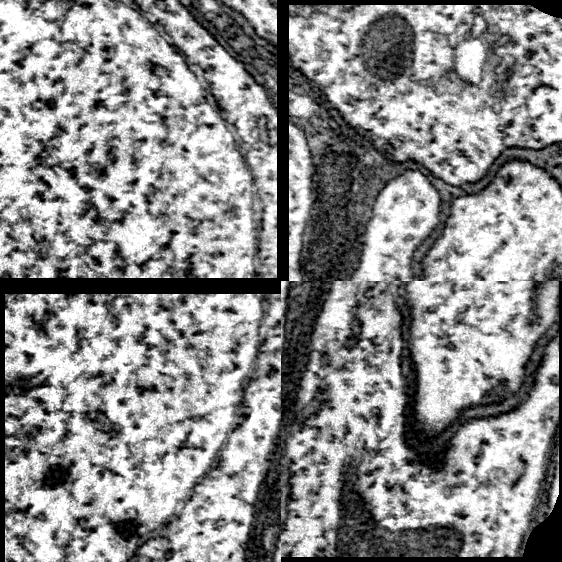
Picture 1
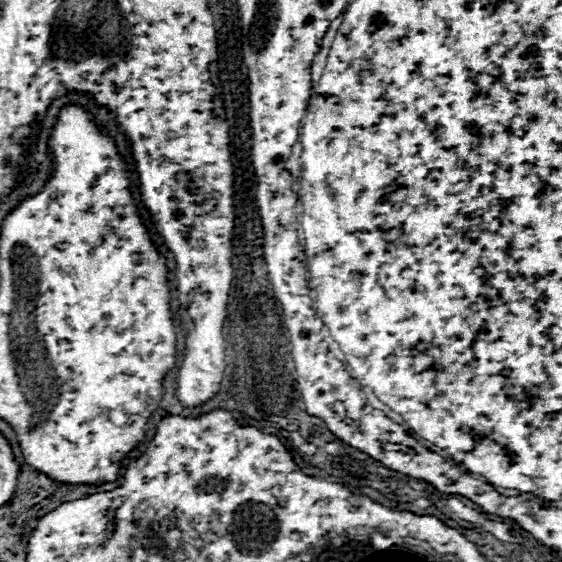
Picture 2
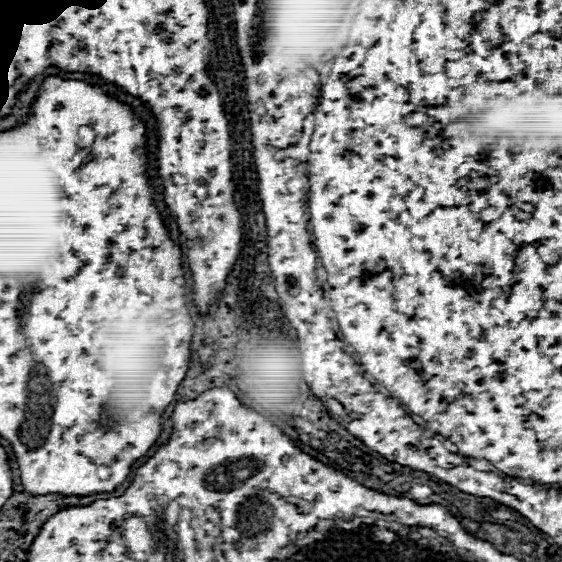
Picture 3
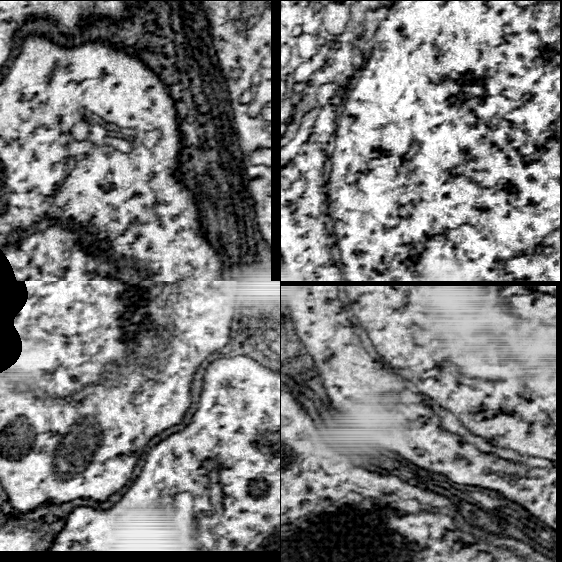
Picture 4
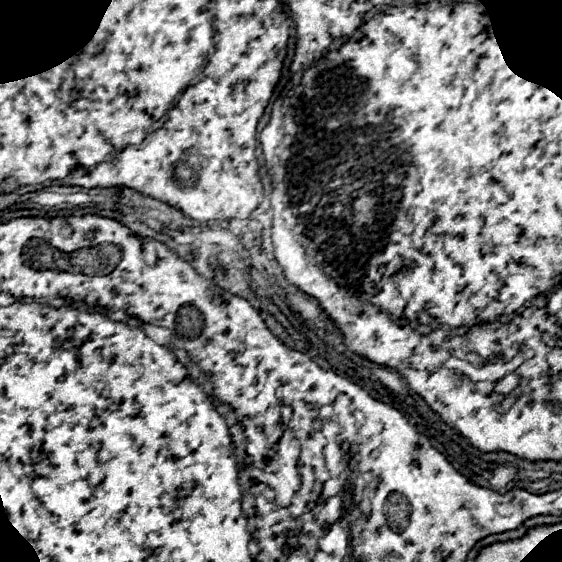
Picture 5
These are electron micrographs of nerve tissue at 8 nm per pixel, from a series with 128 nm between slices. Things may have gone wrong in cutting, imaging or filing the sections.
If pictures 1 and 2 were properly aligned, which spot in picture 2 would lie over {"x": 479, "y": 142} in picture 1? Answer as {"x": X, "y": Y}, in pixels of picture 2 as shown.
{"x": 140, "y": 473}

